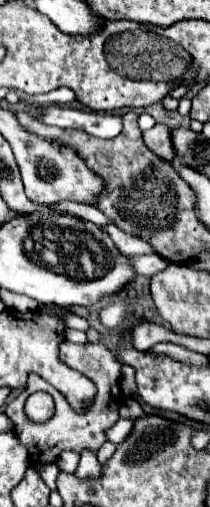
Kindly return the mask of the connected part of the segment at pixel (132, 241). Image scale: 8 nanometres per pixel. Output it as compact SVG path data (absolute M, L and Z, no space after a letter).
M106 225L102 227L110 233L112 241L118 245L118 249L122 249L122 253L126 255L154 255L156 251L146 243L142 241L140 237L134 237L134 235L128 235L128 233L122 233L118 227L114 225Z

